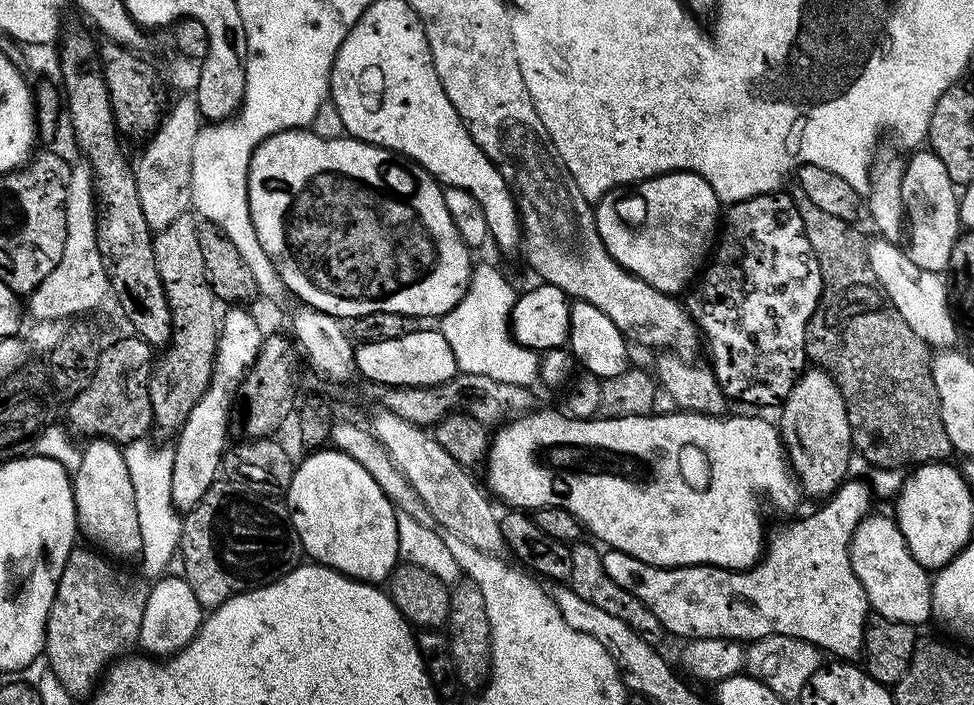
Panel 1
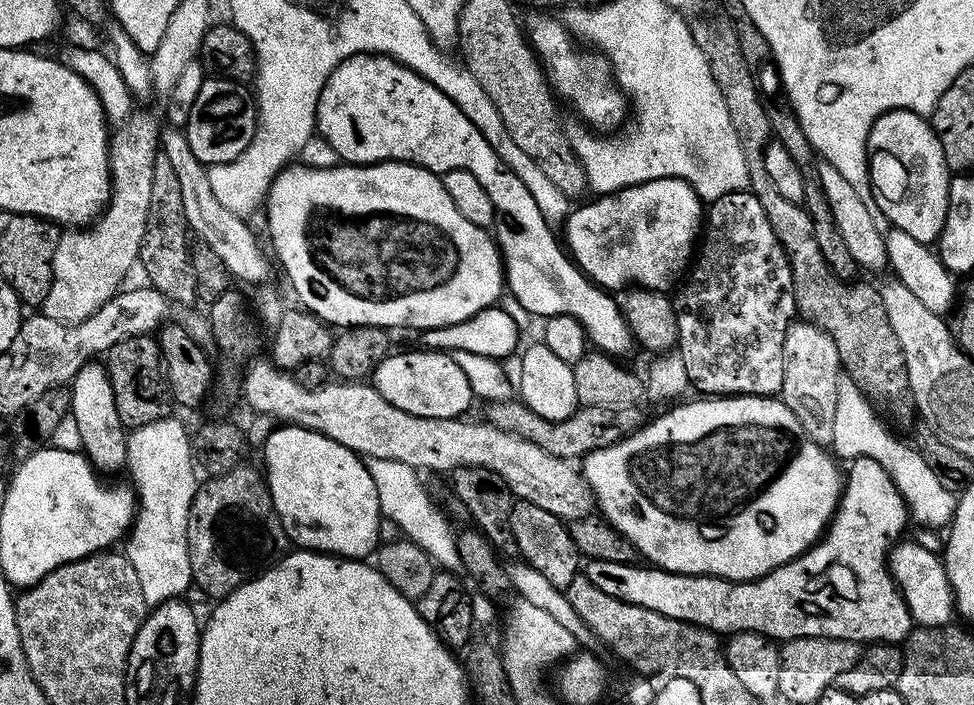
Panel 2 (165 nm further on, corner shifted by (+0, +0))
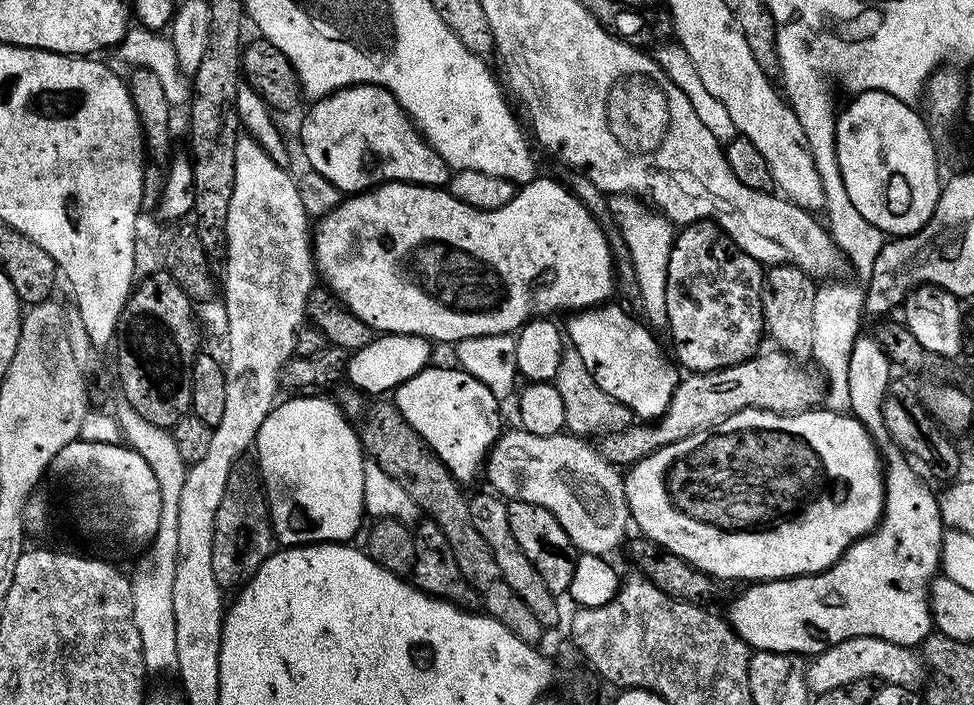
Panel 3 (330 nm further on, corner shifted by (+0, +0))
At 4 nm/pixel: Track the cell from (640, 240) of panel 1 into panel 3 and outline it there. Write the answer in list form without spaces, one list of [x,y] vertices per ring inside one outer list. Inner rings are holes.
[[[533,178],[529,184],[517,191],[515,198],[498,210],[478,210],[474,206],[466,206],[466,202],[458,202],[443,187],[427,188],[421,184],[379,184],[366,192],[357,192],[341,199],[334,210],[319,217],[314,228],[314,239],[311,241],[315,271],[322,277],[323,283],[331,288],[339,298],[362,322],[380,334],[399,334],[402,336],[424,336],[427,340],[465,340],[486,334],[515,333],[523,324],[533,318],[548,318],[552,312],[571,313],[573,310],[595,308],[611,301],[612,284],[614,288],[614,257],[608,246],[608,238],[604,234],[600,221],[593,216],[586,206],[573,194],[571,187],[559,184],[556,180],[540,180]]]

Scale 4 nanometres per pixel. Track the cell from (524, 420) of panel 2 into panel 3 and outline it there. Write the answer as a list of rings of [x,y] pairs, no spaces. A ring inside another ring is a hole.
[[[761,351],[750,360],[743,360],[728,368],[719,368],[716,372],[693,372],[685,375],[674,390],[674,398],[670,398],[670,406],[666,406],[660,419],[633,422],[616,432],[605,432],[598,440],[600,451],[610,464],[631,466],[650,453],[657,452],[662,446],[678,442],[747,408],[770,410],[778,414],[815,409],[819,405],[816,403],[825,399],[825,381],[811,367],[804,368],[808,366],[788,353],[771,351]]]

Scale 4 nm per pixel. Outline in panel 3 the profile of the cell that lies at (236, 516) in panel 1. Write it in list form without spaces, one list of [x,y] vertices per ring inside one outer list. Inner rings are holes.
[[[241,458],[233,464],[228,491],[225,492],[214,518],[212,565],[214,578],[224,590],[228,590],[231,584],[240,586],[247,582],[256,573],[261,562],[274,551],[272,521],[268,505],[262,499],[260,473],[257,465],[249,460]]]

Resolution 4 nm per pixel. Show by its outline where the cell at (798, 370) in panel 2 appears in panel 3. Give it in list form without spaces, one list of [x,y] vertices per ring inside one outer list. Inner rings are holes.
[[[777,264],[769,267],[764,273],[764,289],[762,290],[762,306],[764,307],[764,327],[767,335],[777,349],[793,356],[795,360],[804,362],[812,355],[812,339],[814,338],[814,298],[817,281],[808,276],[801,268],[793,264]]]

